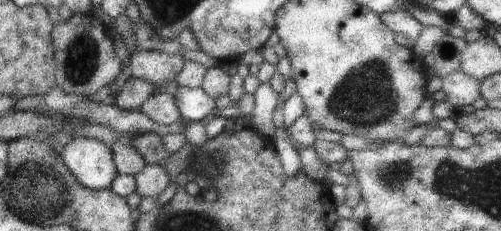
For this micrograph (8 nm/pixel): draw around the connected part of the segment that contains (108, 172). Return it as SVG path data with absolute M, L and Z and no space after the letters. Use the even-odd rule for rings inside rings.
M76 138L61 149L60 157L84 187L103 190L118 178L111 148L94 138Z

